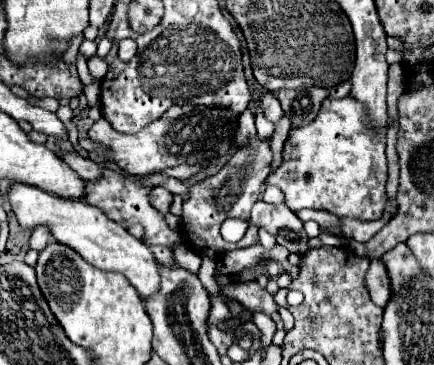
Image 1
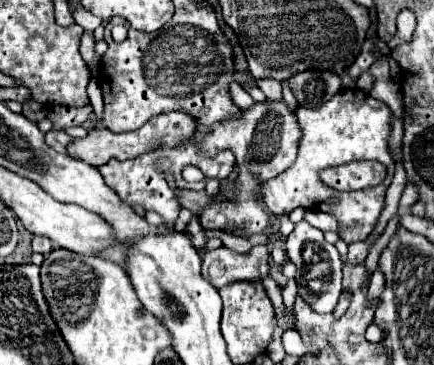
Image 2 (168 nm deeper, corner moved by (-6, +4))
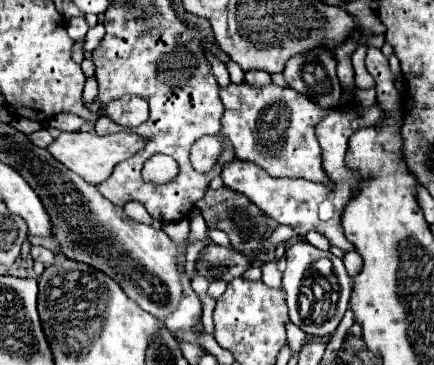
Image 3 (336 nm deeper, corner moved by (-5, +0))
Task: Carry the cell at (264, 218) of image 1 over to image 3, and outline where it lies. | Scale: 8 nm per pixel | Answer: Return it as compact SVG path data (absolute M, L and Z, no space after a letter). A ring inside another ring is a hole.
M299 240L293 246L289 246L285 252L285 258L287 258L287 268L283 272L283 290L287 294L291 322L297 324L303 332L313 336L331 334L341 322L351 296L351 278L345 272L343 260L333 256L331 252L323 252L315 248L307 240ZM321 258L329 258L331 262L329 270L315 268L317 260Z

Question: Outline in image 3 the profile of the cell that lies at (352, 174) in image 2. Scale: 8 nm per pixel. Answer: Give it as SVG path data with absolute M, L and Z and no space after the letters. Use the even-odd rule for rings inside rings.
M245 82L231 84L221 90L221 100L225 104L221 130L213 136L199 138L191 152L221 152L223 144L231 142L239 160L253 162L275 178L293 174L295 178L309 178L311 182L327 186L331 184L327 172L317 168L317 152L321 152L321 148L313 132L317 120L325 116L323 108L317 108L311 100L291 88L279 88L275 84L265 88L251 88Z

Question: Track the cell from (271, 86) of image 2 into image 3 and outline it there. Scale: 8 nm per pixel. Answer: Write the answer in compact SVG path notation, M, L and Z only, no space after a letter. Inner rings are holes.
M253 70L253 72L247 72L247 74L245 74L245 84L253 86L253 88L263 88L263 86L271 84L271 76L269 76L267 72Z

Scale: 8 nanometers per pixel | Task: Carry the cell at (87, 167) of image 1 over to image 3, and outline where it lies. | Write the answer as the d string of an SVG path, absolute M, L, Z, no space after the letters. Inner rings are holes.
M41 128L41 130L33 132L33 134L29 134L29 138L35 142L35 146L43 146L43 148L47 148L53 142L53 136L51 136L51 132L47 128Z

